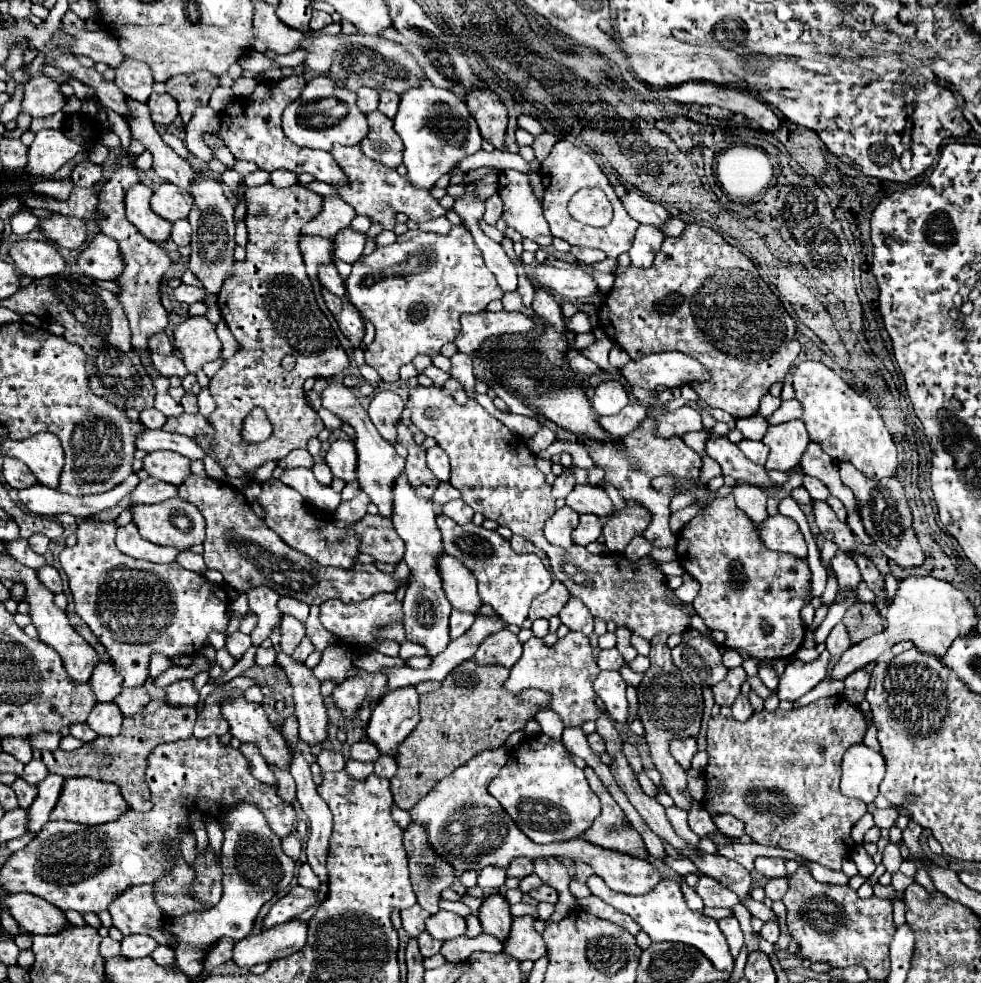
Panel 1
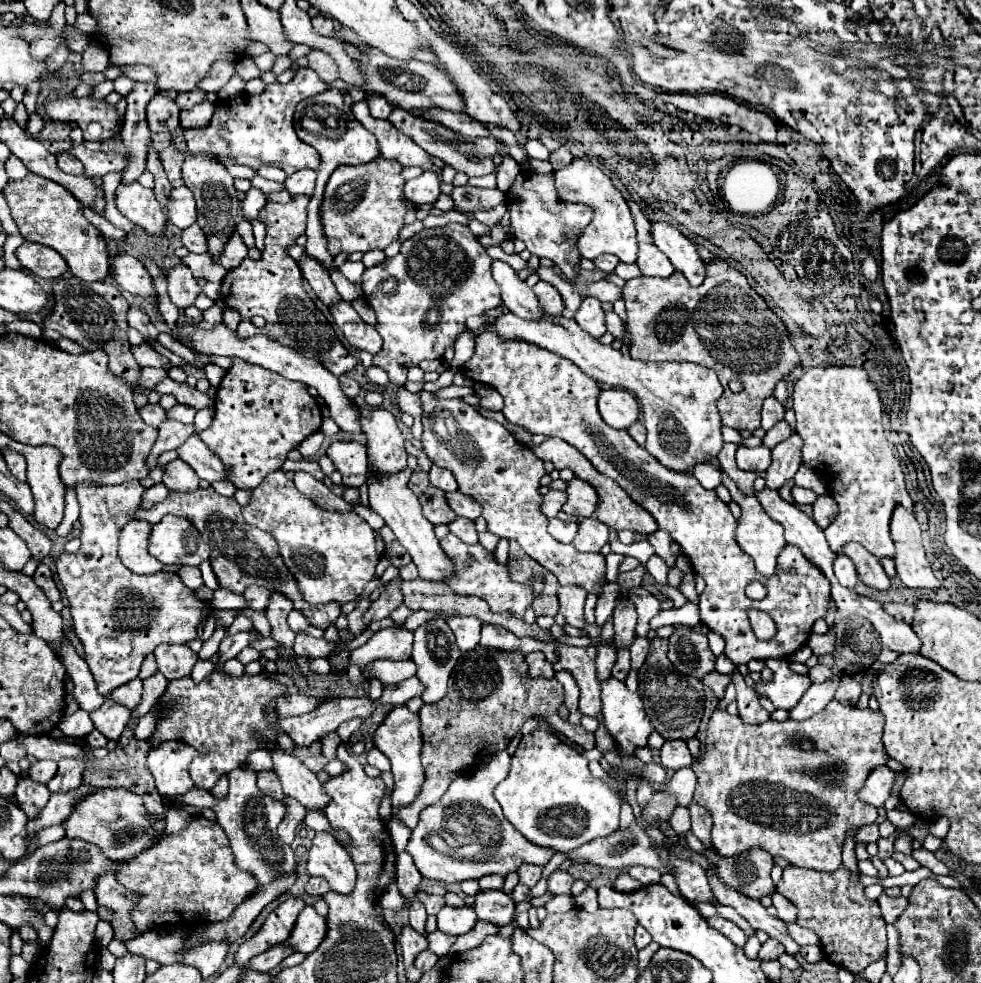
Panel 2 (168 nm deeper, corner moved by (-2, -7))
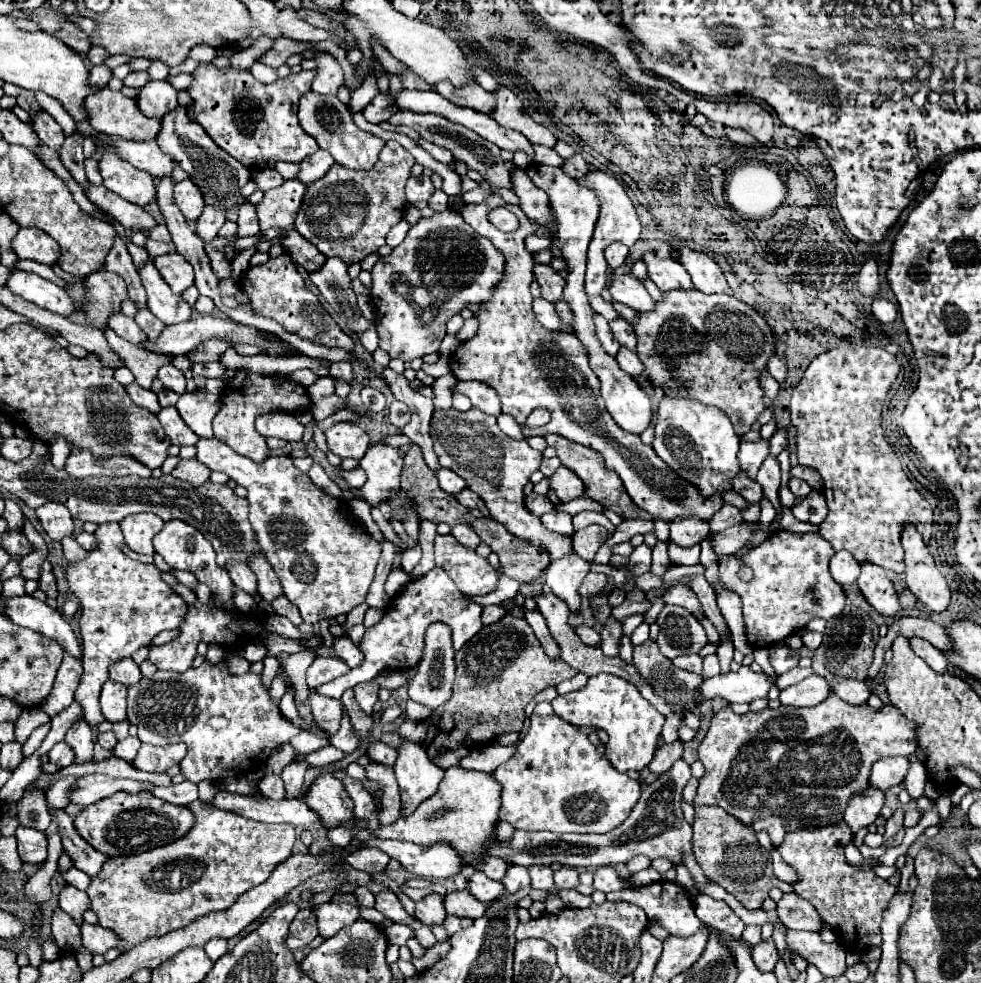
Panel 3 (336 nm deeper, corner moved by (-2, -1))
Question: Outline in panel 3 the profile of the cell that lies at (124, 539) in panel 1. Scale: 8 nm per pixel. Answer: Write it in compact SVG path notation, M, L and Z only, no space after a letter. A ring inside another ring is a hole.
M131 514L119 522L121 532L125 536L125 544L139 552L153 556L153 536L163 528L163 520L155 514Z

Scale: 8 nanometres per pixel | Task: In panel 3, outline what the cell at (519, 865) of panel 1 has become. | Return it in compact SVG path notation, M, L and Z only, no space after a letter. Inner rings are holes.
M531 866L531 886L539 890L549 890L553 886L553 870L551 866Z

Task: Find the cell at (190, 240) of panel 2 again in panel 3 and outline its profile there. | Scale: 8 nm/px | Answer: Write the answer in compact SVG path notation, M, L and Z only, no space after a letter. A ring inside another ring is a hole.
M205 206L201 218L197 220L197 236L209 242L217 236L223 224L225 224L225 210L219 206Z

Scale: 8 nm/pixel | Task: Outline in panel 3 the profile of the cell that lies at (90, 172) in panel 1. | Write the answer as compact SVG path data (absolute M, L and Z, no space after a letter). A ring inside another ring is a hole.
M41 110L39 114L35 114L35 118L31 120L31 128L35 130L35 134L39 134L39 140L45 142L49 148L59 150L59 146L63 144L65 136L61 126L55 122L55 118L51 114L47 114L45 110Z

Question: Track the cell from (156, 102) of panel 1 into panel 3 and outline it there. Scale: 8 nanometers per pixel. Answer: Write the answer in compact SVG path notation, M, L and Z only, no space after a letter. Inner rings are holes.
M149 80L137 94L137 106L149 118L163 118L177 106L177 90L167 80Z

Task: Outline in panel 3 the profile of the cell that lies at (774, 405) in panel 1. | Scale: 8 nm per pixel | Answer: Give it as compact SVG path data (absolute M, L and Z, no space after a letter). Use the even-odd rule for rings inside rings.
M763 372L763 374L759 374L759 382L761 382L761 386L763 386L763 392L765 392L765 396L767 398L771 398L771 400L775 400L777 398L777 394L779 394L779 382L769 374L769 372Z

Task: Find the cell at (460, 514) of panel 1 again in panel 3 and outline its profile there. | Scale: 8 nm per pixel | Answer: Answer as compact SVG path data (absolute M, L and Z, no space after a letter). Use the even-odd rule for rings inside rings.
M457 524L453 530L451 530L451 534L457 538L457 542L461 544L461 546L467 546L467 548L477 548L479 544L481 544L481 538L475 534L475 530L471 528L471 526L467 526L467 524Z

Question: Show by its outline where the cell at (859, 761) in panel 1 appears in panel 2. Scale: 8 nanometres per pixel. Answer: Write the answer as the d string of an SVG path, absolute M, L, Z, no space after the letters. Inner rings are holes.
M887 766L875 768L875 770L867 776L863 788L857 792L859 800L861 800L861 802L867 802L867 804L871 804L871 806L875 806L875 808L881 808L881 806L885 804L885 800L889 798L889 794L891 794L893 778L895 778L895 772L889 770Z

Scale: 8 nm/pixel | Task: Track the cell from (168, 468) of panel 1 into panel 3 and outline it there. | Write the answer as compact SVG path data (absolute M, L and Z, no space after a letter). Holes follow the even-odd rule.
M181 460L171 474L179 480L191 482L191 486L201 486L203 482L209 480L211 470L207 466L203 466L199 460Z

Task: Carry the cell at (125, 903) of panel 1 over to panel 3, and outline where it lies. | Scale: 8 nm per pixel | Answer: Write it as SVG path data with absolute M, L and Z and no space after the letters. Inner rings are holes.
M63 810L53 812L51 818L53 818L53 824L59 822L59 834L61 834L61 840L63 840L63 848L71 856L73 866L83 870L89 876L99 874L99 870L101 870L103 862L107 860L107 856L101 854L99 850L95 850L89 842L85 842L79 836L79 832L73 826L73 818L69 818Z

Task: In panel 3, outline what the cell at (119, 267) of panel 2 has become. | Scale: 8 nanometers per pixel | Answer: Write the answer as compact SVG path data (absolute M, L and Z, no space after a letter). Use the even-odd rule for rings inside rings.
M147 262L139 270L139 274L147 290L147 306L161 322L177 324L191 318L193 306L189 306L179 294L171 292L171 288L163 282L163 278L159 276L151 262Z

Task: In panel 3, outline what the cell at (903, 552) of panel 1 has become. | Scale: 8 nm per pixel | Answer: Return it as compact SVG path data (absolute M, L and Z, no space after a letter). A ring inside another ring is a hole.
M907 526L903 532L903 548L905 548L905 580L907 588L915 598L931 612L945 612L949 606L949 584L935 566L933 556L927 550L925 540L915 530L915 526Z

